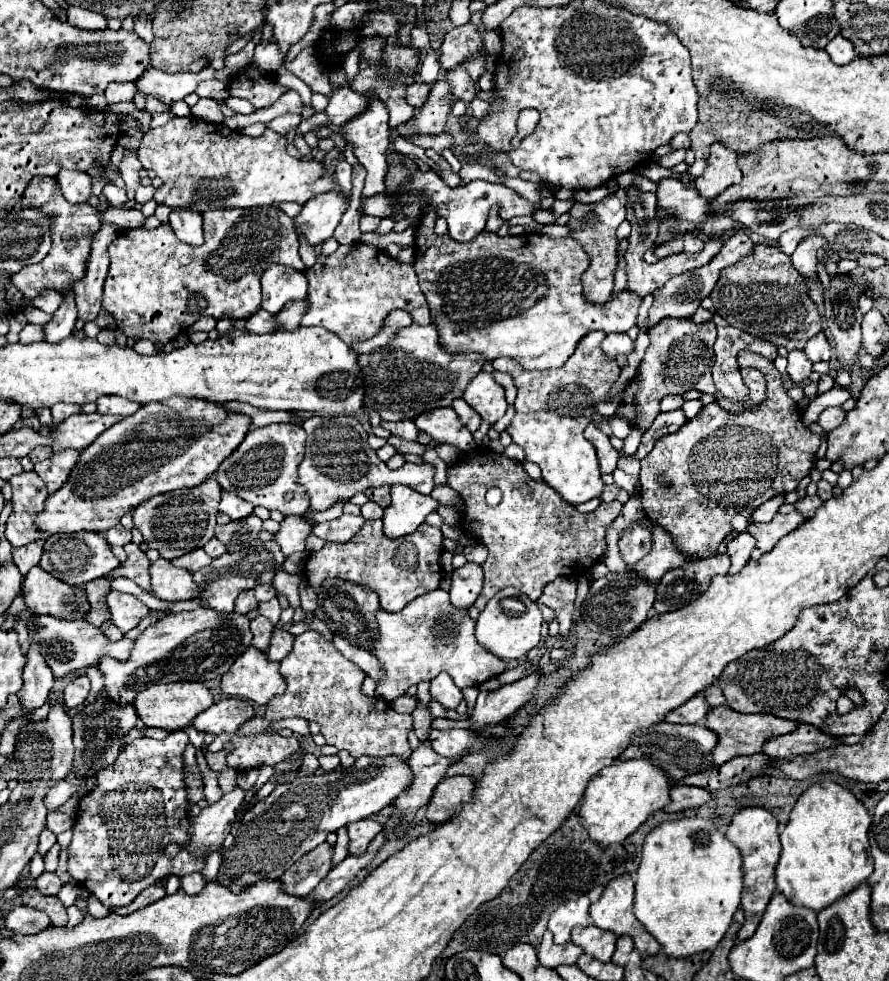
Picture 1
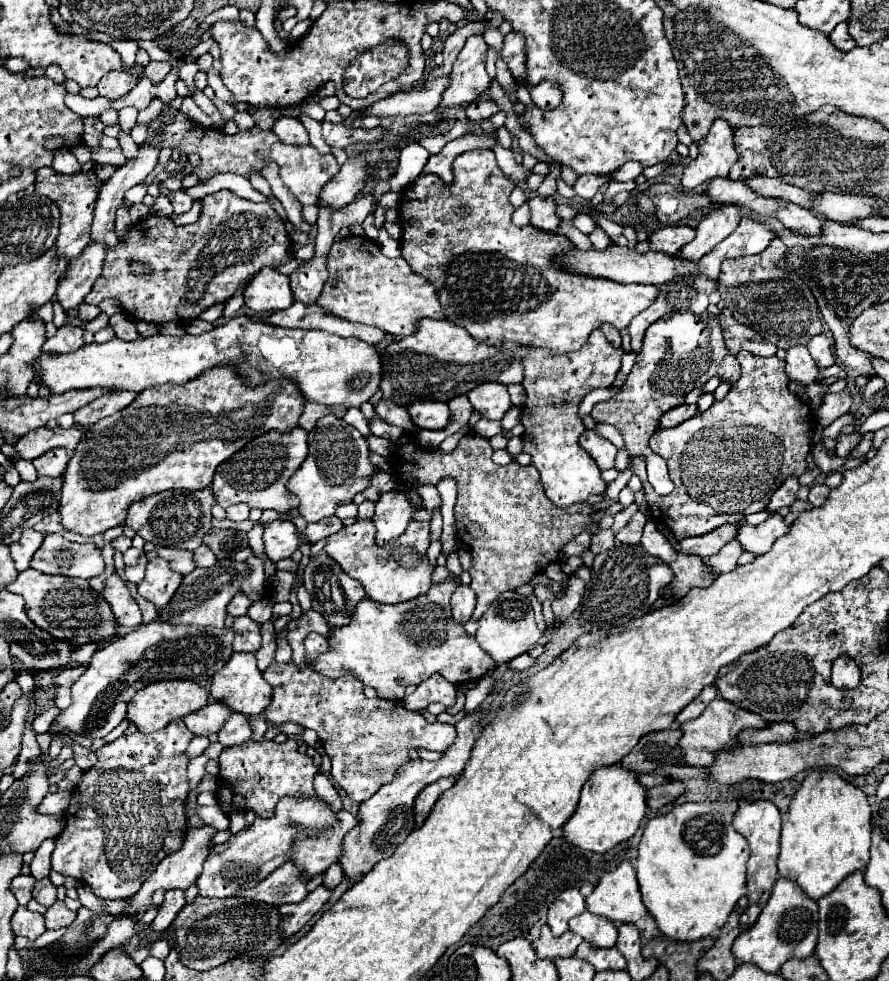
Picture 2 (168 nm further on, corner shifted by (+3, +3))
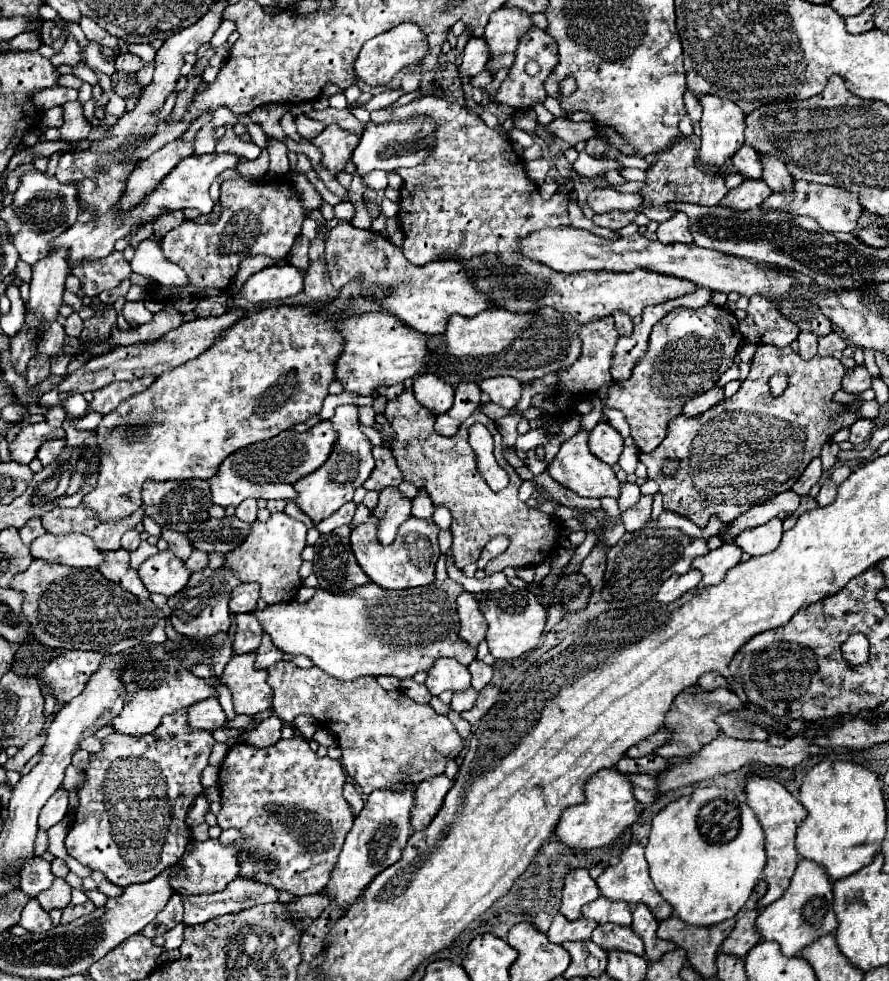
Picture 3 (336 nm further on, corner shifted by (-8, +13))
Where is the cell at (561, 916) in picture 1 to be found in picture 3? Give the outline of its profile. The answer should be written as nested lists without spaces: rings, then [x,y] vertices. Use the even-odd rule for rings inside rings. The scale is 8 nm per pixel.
[[[578,868],[574,872],[566,874],[564,880],[564,888],[562,888],[562,906],[560,912],[568,918],[568,920],[578,920],[580,908],[592,900],[596,900],[600,896],[600,890],[596,886],[596,882],[590,878],[588,870]]]

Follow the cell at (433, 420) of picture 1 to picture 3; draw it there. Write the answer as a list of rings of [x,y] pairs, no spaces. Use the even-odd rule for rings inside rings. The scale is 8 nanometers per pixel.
[[[426,372],[414,378],[412,392],[424,408],[436,414],[444,414],[454,402],[454,388],[446,384],[446,380],[434,376],[432,372]]]

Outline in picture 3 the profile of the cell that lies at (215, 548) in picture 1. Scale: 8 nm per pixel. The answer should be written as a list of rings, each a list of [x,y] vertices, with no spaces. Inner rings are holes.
[[[194,550],[184,564],[186,564],[186,568],[188,568],[190,572],[198,572],[198,570],[206,568],[206,564],[208,564],[208,554],[204,554],[204,552],[200,552],[200,550]]]

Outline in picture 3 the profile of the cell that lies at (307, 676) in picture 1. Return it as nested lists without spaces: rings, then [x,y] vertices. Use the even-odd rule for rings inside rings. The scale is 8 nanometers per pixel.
[[[276,662],[266,672],[274,690],[276,716],[284,722],[292,722],[300,714],[310,714],[320,722],[322,728],[334,732],[340,740],[340,762],[346,774],[362,788],[364,794],[372,794],[378,788],[394,788],[396,784],[406,784],[406,780],[410,780],[410,784],[420,784],[426,778],[440,776],[446,770],[446,762],[450,758],[458,758],[458,754],[466,746],[464,738],[460,738],[448,716],[436,714],[430,704],[414,702],[402,690],[384,690],[374,676],[360,676],[356,680],[344,682],[336,680],[334,676],[322,672],[316,666],[302,670],[292,662]]]

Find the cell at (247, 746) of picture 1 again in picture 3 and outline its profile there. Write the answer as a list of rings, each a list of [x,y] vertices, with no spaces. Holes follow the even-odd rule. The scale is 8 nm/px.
[[[302,736],[278,740],[274,746],[262,750],[246,744],[234,744],[228,750],[218,774],[222,810],[216,814],[216,818],[222,830],[236,828],[242,834],[238,840],[244,854],[240,856],[240,878],[270,884],[276,890],[286,890],[292,896],[320,892],[330,878],[344,838],[354,822],[352,808],[340,792],[344,782],[346,774],[340,760],[332,760],[328,756],[318,758],[316,752],[310,750],[308,740]]]

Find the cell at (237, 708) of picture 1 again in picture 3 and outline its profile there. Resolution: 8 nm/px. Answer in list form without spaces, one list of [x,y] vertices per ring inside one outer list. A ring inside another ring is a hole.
[[[206,698],[194,706],[188,708],[188,722],[190,728],[196,730],[218,730],[226,722],[226,714],[218,702],[218,698]]]

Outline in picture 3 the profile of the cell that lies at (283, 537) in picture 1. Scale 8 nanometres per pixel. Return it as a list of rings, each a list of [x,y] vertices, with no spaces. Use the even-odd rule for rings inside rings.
[[[284,512],[270,514],[268,522],[252,522],[250,534],[246,540],[230,554],[224,554],[224,566],[234,570],[234,574],[242,582],[258,582],[260,584],[260,596],[266,600],[266,604],[280,604],[290,602],[296,598],[298,588],[302,586],[298,568],[302,564],[302,550],[306,546],[306,526],[304,522],[298,522]]]

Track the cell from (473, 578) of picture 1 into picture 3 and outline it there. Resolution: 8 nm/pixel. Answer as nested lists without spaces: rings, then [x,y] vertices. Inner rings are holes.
[[[462,592],[458,596],[456,610],[458,610],[458,618],[460,618],[458,636],[466,644],[478,648],[478,644],[482,640],[486,640],[486,620],[484,620],[482,612],[478,610],[478,600],[474,598],[474,594]]]

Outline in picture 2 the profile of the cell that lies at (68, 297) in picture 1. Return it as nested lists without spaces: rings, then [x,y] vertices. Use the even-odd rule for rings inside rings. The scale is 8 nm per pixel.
[[[91,242],[87,250],[83,250],[83,254],[69,264],[65,276],[59,280],[55,294],[65,310],[77,308],[83,302],[83,298],[91,292],[91,286],[101,274],[103,258],[105,258],[105,246]]]

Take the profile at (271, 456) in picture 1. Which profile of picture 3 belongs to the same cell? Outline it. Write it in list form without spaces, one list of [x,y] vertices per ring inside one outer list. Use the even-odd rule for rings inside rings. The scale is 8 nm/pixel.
[[[322,420],[314,428],[302,434],[294,430],[286,430],[270,440],[240,448],[238,452],[230,454],[220,464],[218,472],[208,480],[212,504],[228,508],[228,506],[238,506],[246,498],[256,498],[256,500],[258,498],[264,498],[264,500],[296,498],[296,492],[292,488],[294,482],[318,470],[328,460],[336,442],[338,442],[338,434],[334,434],[332,424]]]

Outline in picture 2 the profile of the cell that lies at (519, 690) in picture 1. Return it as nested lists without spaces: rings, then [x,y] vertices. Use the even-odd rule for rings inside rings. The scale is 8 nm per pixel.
[[[481,712],[467,714],[461,722],[457,722],[457,740],[455,740],[455,744],[437,762],[427,762],[427,760],[421,760],[421,758],[405,762],[397,770],[391,784],[381,786],[369,800],[361,802],[359,826],[353,828],[351,834],[345,836],[345,842],[343,842],[345,852],[339,858],[339,864],[343,866],[343,870],[351,878],[351,882],[355,882],[359,876],[367,874],[379,860],[389,858],[395,852],[395,848],[411,834],[411,830],[415,828],[415,814],[413,814],[415,798],[425,786],[437,782],[439,778],[457,776],[457,774],[463,772],[463,768],[469,760],[473,742],[475,742],[471,730],[479,722],[481,722]]]

